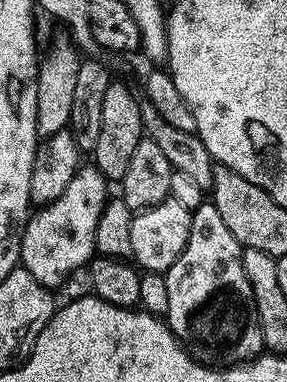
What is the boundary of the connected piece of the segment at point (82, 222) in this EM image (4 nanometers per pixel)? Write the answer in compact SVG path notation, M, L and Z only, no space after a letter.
M83 166L61 198L30 213L19 247L21 267L29 270L29 274L33 274L33 278L37 278L37 282L44 284L48 290L55 290L58 284L65 283L79 267L80 271L96 255L97 218L101 218L101 210L107 205L107 188L109 182L98 168Z

